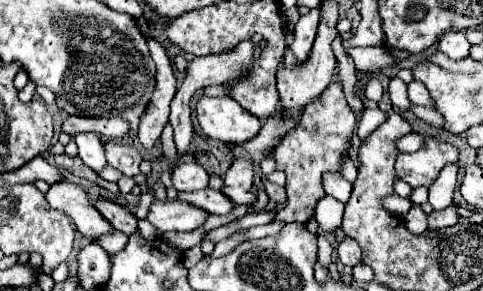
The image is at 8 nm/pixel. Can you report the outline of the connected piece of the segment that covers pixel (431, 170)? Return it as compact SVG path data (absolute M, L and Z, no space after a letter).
M423 144L423 148L419 148L413 154L409 152L399 154L395 162L395 172L411 188L431 186L447 164L455 164L455 162L435 162L435 146Z

